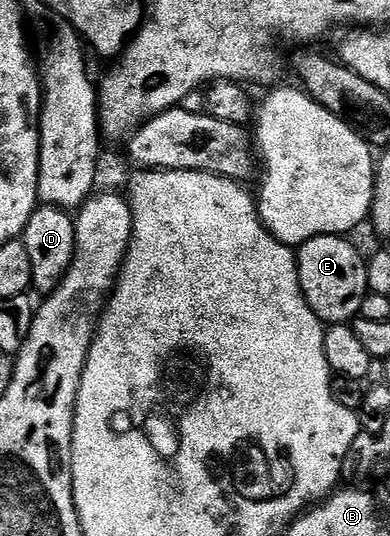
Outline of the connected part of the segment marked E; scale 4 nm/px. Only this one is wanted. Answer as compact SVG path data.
M320 234L317 238L308 239L298 250L300 287L310 308L325 324L351 323L360 313L362 300L370 292L365 255L360 255L348 241L344 236Z

